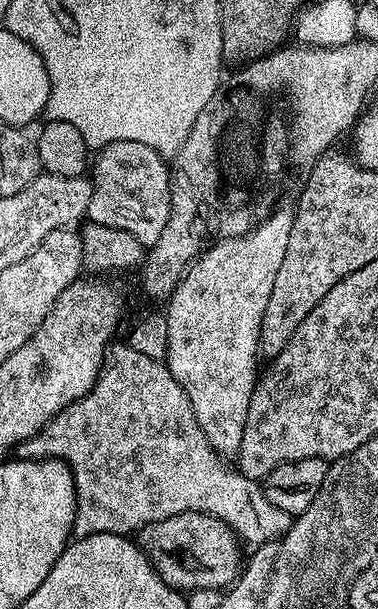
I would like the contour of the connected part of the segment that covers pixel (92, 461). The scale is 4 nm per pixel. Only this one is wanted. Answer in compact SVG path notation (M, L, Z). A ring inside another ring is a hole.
M114 343L107 348L106 356L102 359L102 370L98 372L96 383L78 401L73 401L71 405L64 407L57 413L50 422L43 427L36 436L27 441L23 441L17 446L16 453L22 459L37 459L39 457L57 457L60 461L65 461L66 465L74 473L74 486L76 487L76 519L74 520L73 536L75 538L87 537L88 535L100 535L101 533L120 533L123 535L137 534L138 530L146 525L156 523L160 519L172 519L172 515L180 515L188 511L197 513L211 513L221 521L229 525L239 538L247 546L263 545L269 541L277 542L286 536L292 524L291 514L280 511L266 498L266 490L259 482L253 481L245 473L239 471L233 464L225 461L225 456L220 455L219 450L214 449L212 443L208 441L208 435L200 427L196 419L196 411L192 411L192 403L184 391L184 387L172 375L172 371L157 357L140 355L128 343Z

